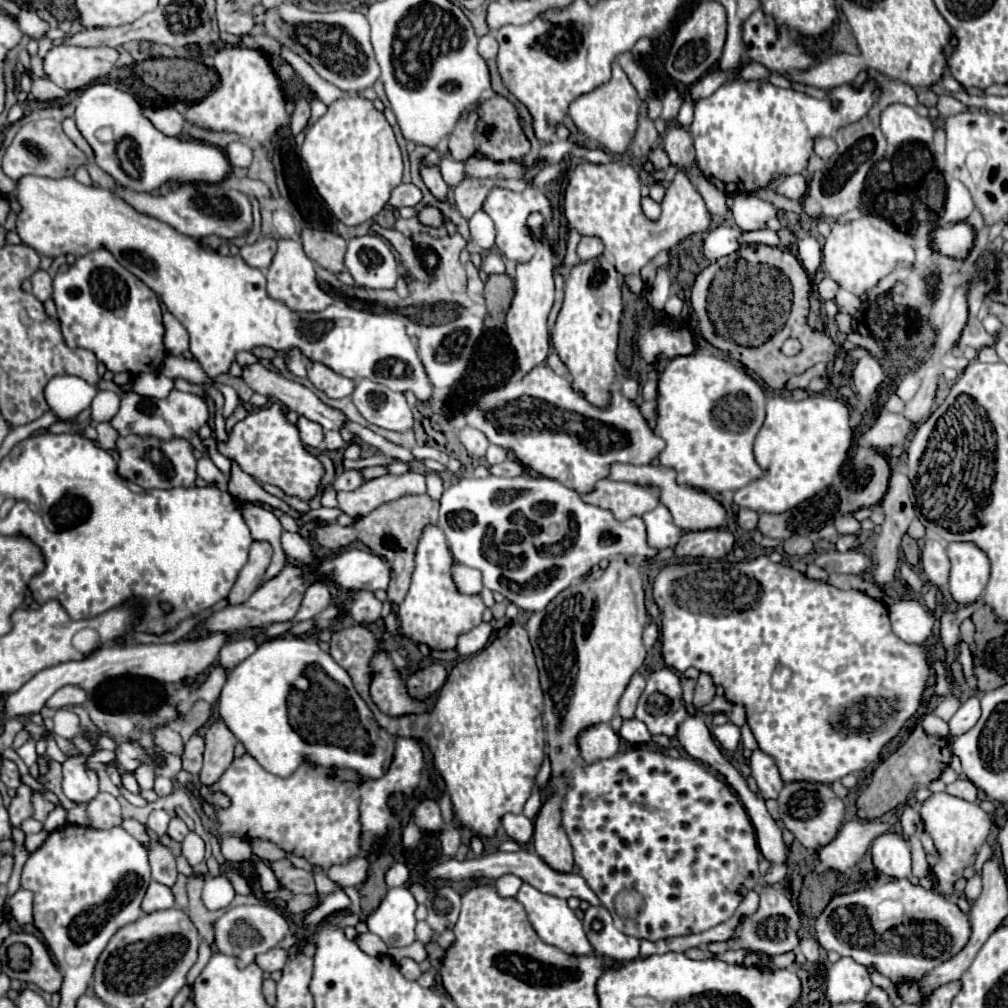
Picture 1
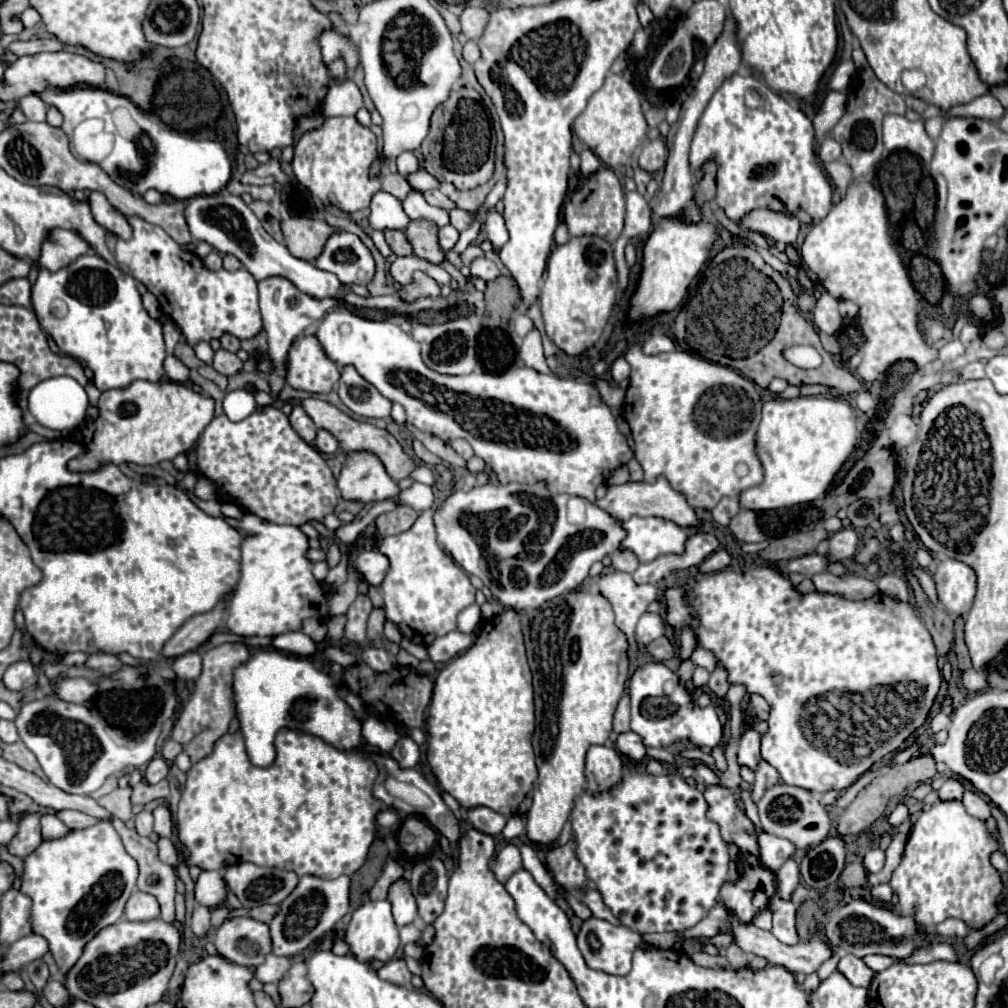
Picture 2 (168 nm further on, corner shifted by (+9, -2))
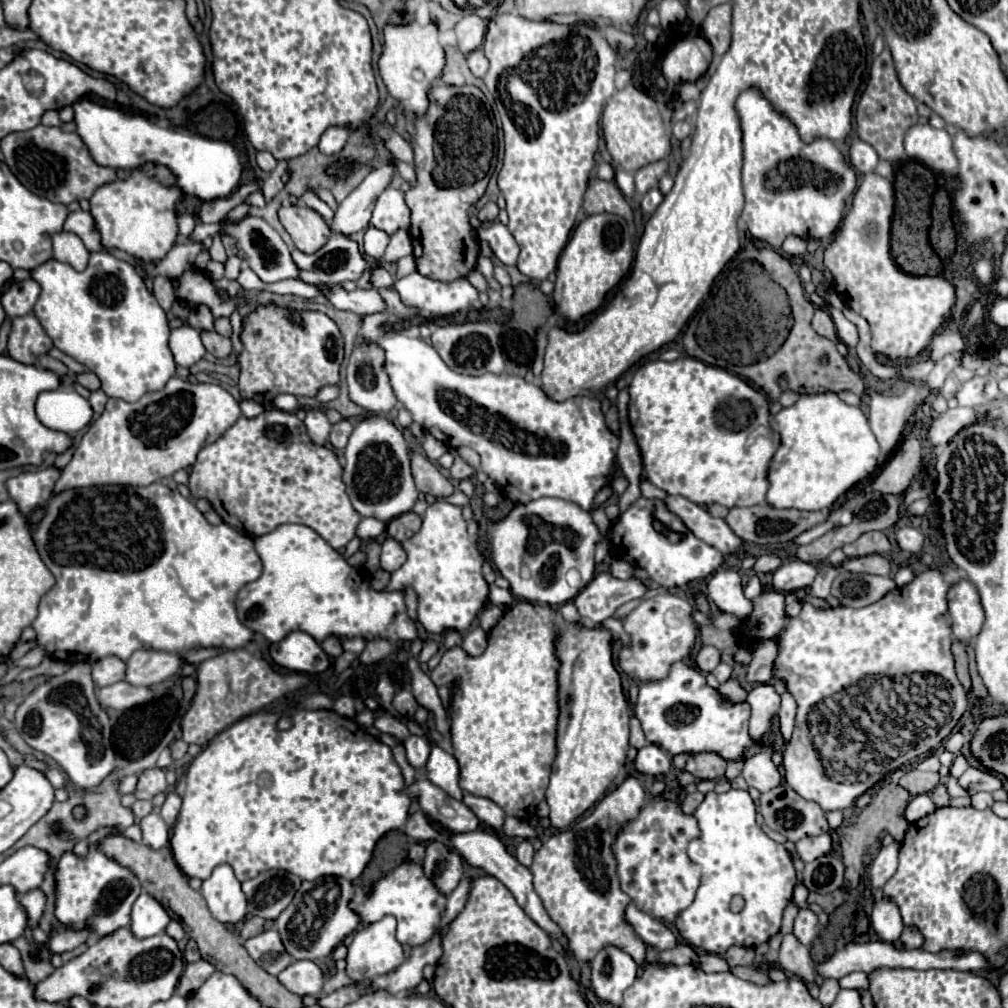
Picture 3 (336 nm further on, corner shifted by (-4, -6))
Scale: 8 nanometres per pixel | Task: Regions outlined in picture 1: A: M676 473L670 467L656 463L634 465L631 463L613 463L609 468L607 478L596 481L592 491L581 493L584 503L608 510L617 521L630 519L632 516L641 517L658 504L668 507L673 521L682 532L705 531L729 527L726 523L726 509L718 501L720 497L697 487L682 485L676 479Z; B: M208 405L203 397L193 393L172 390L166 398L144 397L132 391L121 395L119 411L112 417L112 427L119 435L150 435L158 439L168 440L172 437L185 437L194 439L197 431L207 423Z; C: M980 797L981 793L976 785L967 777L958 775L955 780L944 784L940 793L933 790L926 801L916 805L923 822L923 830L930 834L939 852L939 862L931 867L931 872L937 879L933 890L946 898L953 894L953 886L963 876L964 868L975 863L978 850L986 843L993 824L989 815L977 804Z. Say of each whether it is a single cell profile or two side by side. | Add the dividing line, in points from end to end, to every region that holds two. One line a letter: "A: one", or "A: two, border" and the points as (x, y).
A: two, border (607, 478), (634, 482), (644, 486), (654, 486), (658, 489), (659, 503)
B: one
C: two, border (943, 789), (954, 796), (970, 802), (976, 802)

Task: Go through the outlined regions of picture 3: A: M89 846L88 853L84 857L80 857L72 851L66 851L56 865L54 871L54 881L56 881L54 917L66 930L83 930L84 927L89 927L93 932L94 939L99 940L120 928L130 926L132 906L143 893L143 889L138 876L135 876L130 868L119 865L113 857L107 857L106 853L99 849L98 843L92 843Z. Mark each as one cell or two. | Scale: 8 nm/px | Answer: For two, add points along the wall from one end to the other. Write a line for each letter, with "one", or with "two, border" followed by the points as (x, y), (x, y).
A: one

